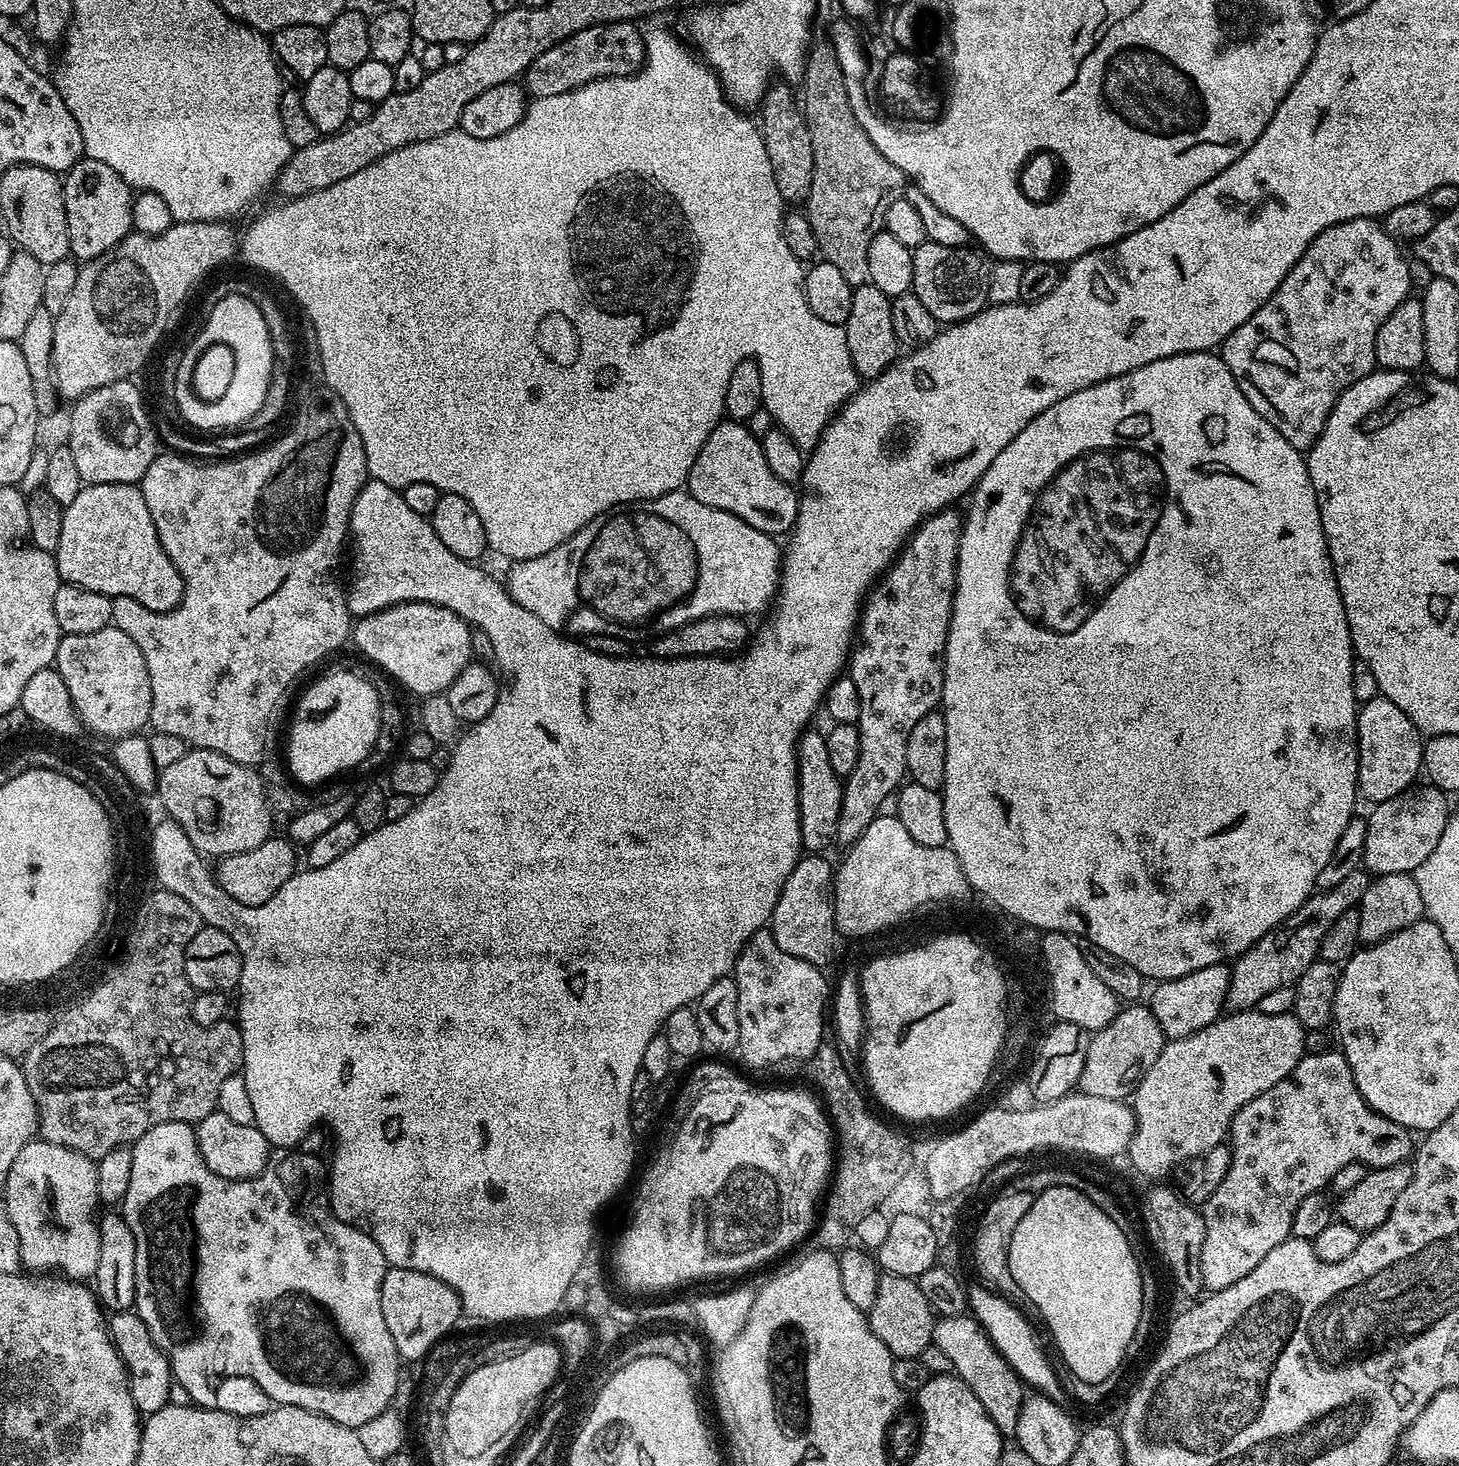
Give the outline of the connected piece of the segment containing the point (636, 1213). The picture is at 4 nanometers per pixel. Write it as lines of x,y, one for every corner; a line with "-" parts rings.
734,1076
716,1080
701,1094
698,1102
690,1106
690,1114
679,1121
680,1129
677,1130
676,1137
653,1158
652,1165
645,1170
644,1177
636,1188
636,1197
632,1200
632,1217
616,1244
616,1268
630,1287
641,1288
644,1292
660,1292
663,1288
676,1288
687,1280
732,1276
735,1272
756,1268
759,1264
782,1255
787,1248
795,1249
809,1235
834,1168
834,1132
823,1103
812,1092
811,1094
800,1088
759,1088
748,1080
740,1080

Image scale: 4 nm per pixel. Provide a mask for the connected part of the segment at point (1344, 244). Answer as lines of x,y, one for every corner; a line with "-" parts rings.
1366,216
1330,226
1322,234
1318,234
1318,238
1314,238
1310,242
1310,246
1304,251
1302,258
1298,258
1298,262
1290,270
1290,274
1286,274
1286,278
1282,278
1278,290
1274,290
1274,294
1267,302
1249,320
1242,322
1242,326
1238,326
1238,330
1230,333
1224,339
1224,343
1220,345
1218,355
1221,360
1226,362
1230,374
1234,374
1234,378
1238,382
1242,394
1246,394
1250,406
1254,406
1254,410
1258,410
1258,414
1262,414
1262,418
1266,418
1266,422
1270,422
1270,426
1274,426
1278,430
1278,434
1282,434
1282,438
1286,438
1286,442
1290,442
1290,446
1301,450
1312,448
1316,439
1322,434
1322,430
1326,426
1326,418
1330,418
1330,410
1336,404
1337,398
1351,384
1377,371
1376,339
1378,330
1382,326
1382,322
1386,322
1386,318
1390,318
1390,314
1394,314
1394,310
1398,310
1398,306
1402,306
1402,302
1409,299
1414,292
1408,269
1409,257
1403,256
1400,248
1401,245
1392,239
1383,223

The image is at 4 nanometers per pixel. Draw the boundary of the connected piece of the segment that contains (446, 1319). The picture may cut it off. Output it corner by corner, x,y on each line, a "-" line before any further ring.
389,1267
382,1278
382,1314
401,1361
420,1362
462,1317
458,1294
446,1282
418,1270

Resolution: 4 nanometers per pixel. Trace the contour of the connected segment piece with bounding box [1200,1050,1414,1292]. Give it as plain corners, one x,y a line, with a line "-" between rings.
1333,1050
1333,1052
1316,1052
1313,1056
1312,1053
1305,1054
1298,1062
1298,1066
1293,1070
1289,1079
1270,1086
1270,1090
1258,1094
1258,1098
1246,1102
1246,1106
1242,1106
1238,1110
1238,1114
1232,1119
1230,1129
1232,1161
1226,1172
1226,1178
1222,1178
1218,1190
1214,1190
1214,1194
1210,1194
1210,1198
1204,1201
1202,1205
1205,1222
1205,1240
1202,1242
1201,1248
1200,1279
1203,1287
1217,1292
1226,1286
1234,1286
1234,1282
1238,1282
1238,1278
1246,1278
1246,1274
1250,1274
1250,1270
1254,1270
1254,1266
1258,1266
1258,1262
1262,1262
1262,1258
1266,1258
1266,1254
1270,1254
1270,1250
1274,1250
1274,1246
1278,1246
1281,1242
1292,1236
1294,1210
1298,1210
1298,1202
1302,1202
1302,1198
1306,1198
1310,1194
1327,1189
1331,1185
1335,1174
1342,1167
1350,1163
1362,1163
1371,1170
1394,1166
1395,1164
1403,1164
1413,1155
1414,1140
1412,1144
1412,1139
1414,1139
1414,1136
1409,1129
1404,1128
1398,1122
1390,1122
1390,1118
1386,1118
1382,1114
1375,1112
1366,1102
1366,1098
1362,1098
1362,1094
1354,1082
1354,1074
1350,1070
1343,1052

